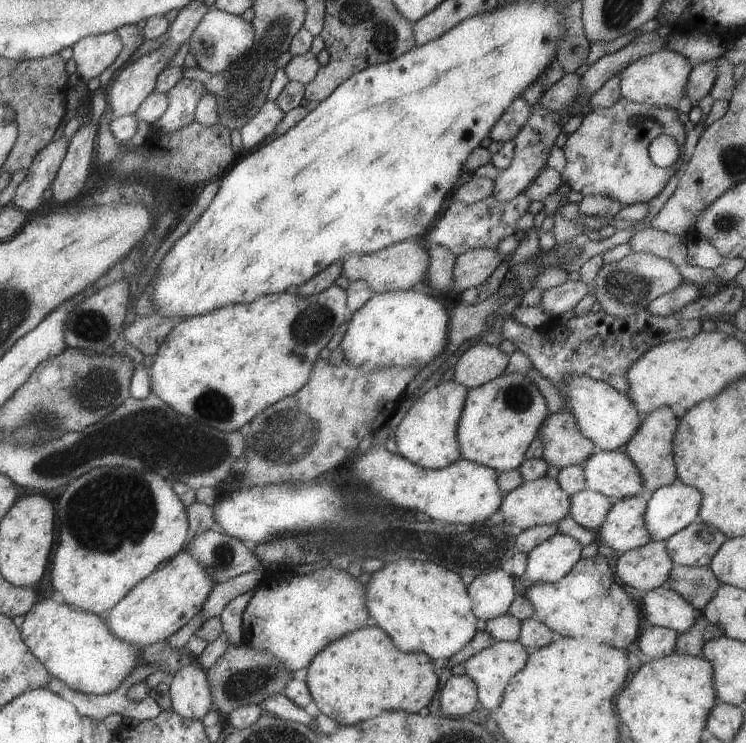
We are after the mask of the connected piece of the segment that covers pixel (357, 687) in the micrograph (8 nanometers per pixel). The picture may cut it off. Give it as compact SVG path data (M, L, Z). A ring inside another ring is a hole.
M372 623L329 644L307 667L305 681L318 710L340 724L364 722L385 710L420 712L438 690L433 660L423 652L399 651L390 636Z

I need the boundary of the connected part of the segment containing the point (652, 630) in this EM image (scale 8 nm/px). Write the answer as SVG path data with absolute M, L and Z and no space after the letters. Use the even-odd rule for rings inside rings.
M651 625L649 628L644 628L644 632L639 634L637 645L646 656L651 659L659 659L675 652L678 635L679 632L674 629Z

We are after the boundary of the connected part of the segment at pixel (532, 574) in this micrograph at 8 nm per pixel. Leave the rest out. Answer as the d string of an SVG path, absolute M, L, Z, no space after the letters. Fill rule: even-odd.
M556 533L527 554L525 575L532 583L553 583L566 576L582 556L583 544L570 535Z

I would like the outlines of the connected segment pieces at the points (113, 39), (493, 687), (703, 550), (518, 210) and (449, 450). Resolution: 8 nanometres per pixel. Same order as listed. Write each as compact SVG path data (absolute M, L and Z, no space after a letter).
M117 31L86 36L73 45L77 74L84 80L99 77L122 52L123 44Z
M496 641L491 647L469 656L464 661L465 673L477 684L479 700L484 708L492 710L500 704L509 680L517 672L524 670L529 656L520 641Z
M697 519L667 540L668 554L676 565L709 566L726 539L718 528Z
M522 192L508 202L500 202L494 196L488 196L476 204L464 204L453 200L438 224L425 234L424 241L427 245L440 244L448 248L457 258L473 249L497 248L498 244L511 234L516 234L516 222L529 212L530 198Z
M450 380L439 382L426 394L422 394L394 430L399 454L409 462L427 469L439 469L462 459L457 430L468 392L466 386Z

